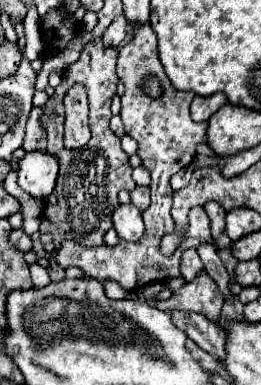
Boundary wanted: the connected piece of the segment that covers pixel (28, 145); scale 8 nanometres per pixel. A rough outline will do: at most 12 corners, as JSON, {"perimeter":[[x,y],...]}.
{"perimeter":[[34,107],[26,123],[24,151],[44,151],[46,133]]}

